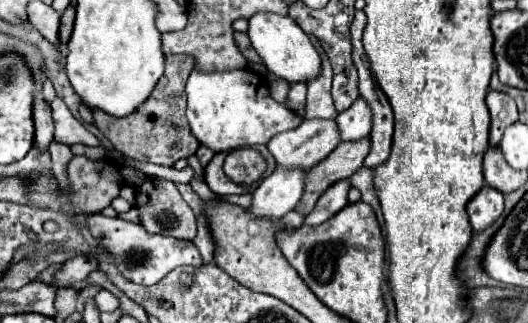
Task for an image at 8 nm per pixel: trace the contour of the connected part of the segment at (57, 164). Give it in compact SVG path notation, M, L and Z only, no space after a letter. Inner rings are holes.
M52 140L48 150L50 150L50 154L52 154L52 172L54 172L54 176L58 178L58 182L62 184L62 188L66 188L66 180L68 180L68 178L66 178L66 166L68 166L68 162L70 162L70 158L72 158L70 146Z

